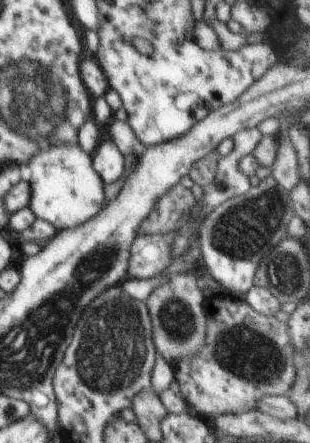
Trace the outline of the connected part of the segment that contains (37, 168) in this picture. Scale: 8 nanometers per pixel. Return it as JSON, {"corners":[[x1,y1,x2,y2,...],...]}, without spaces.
{"corners":[[57,144,40,150,23,169,31,187,30,209,58,231,82,225,105,206,105,183,94,169,92,156,80,145]]}

